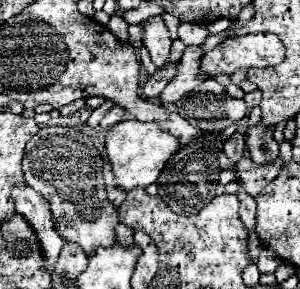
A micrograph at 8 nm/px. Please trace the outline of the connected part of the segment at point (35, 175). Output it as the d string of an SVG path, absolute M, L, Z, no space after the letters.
M72 118L66 124L42 126L38 130L38 134L32 136L30 142L26 144L22 168L24 168L26 182L50 202L54 228L66 242L78 244L88 256L92 256L96 252L96 248L100 248L100 246L116 244L114 228L118 226L118 212L110 204L110 200L106 198L106 188L104 188L104 180L102 180L102 156L100 156L100 150L94 146L92 136L86 132L86 126L82 126L82 122Z

